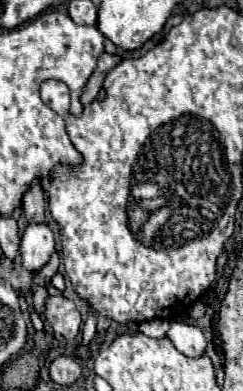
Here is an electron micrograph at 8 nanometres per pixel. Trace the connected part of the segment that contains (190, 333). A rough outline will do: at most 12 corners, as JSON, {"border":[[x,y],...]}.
{"border":[[173,321],[167,337],[187,357],[205,353],[197,325]]}

